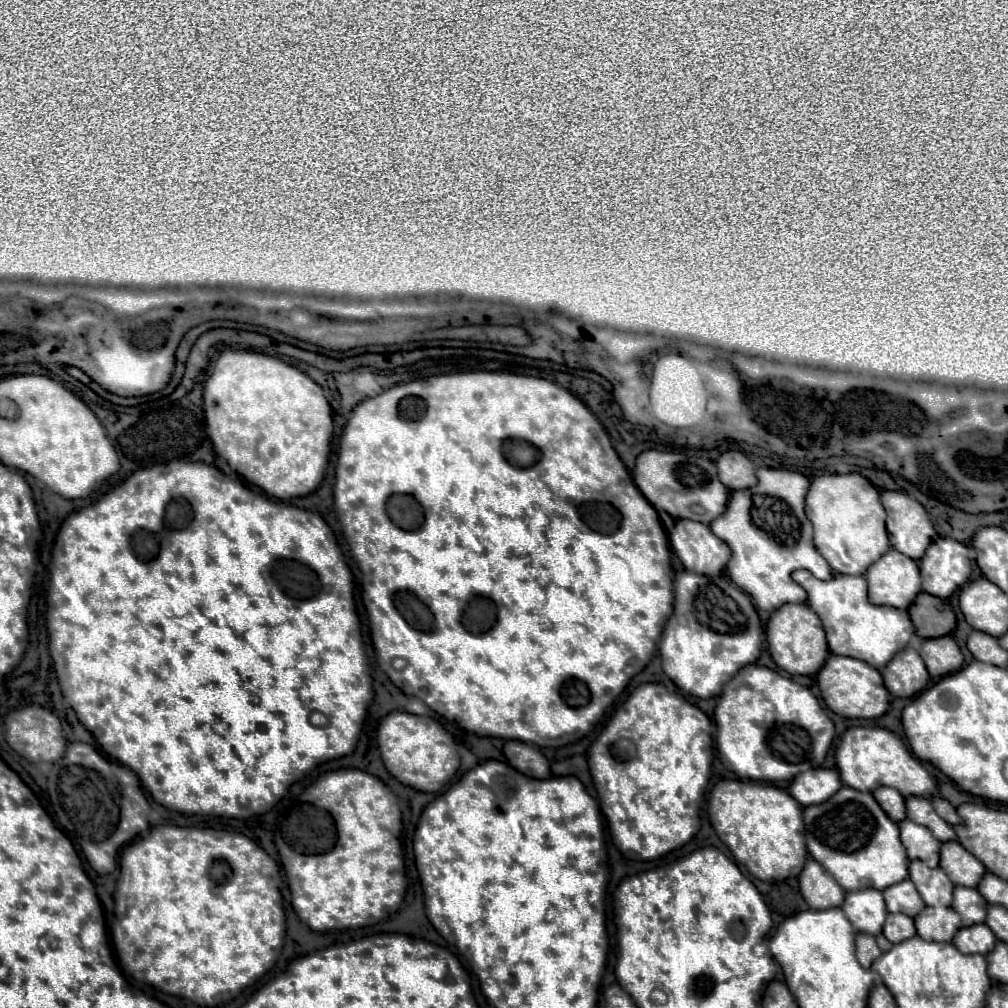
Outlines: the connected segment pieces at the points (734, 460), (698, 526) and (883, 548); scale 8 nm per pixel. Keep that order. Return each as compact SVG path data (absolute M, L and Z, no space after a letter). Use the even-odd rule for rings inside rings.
M727 451L717 459L719 481L731 491L753 487L757 483L755 465L741 451Z
M679 519L675 523L669 541L683 567L699 575L719 575L731 555L727 543L713 535L709 525L689 519Z
M859 473L821 475L807 493L807 517L815 529L815 547L837 573L863 575L875 559L889 551L879 491Z

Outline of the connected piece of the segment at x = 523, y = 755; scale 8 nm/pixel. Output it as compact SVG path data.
M507 741L503 745L503 753L507 757L507 761L521 771L527 777L535 777L535 779L547 779L551 775L549 771L549 761L545 759L545 755L527 743L521 741Z

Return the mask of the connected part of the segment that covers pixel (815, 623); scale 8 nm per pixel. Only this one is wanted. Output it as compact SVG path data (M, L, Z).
M785 603L771 615L767 623L767 643L773 661L789 675L815 675L829 655L821 619L805 603L803 605Z

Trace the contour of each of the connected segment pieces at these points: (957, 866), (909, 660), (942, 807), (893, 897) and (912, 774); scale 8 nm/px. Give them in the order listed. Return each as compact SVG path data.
M951 841L951 843L941 845L939 867L943 871L947 871L949 879L955 885L963 885L963 887L977 887L979 879L987 871L983 867L983 863L979 863L979 859L975 859L959 841Z
M905 647L887 663L883 673L885 687L895 697L915 697L929 685L929 673L921 655L913 647Z
M935 797L935 799L931 799L931 803L933 803L937 815L939 815L941 819L945 819L947 823L951 823L951 825L961 825L961 823L963 823L963 819L957 815L955 807L953 807L947 799L943 799L943 797Z
M909 879L887 887L883 891L883 897L889 913L905 913L909 917L917 917L925 907L921 895L915 891L915 885Z
M883 727L847 729L837 745L835 761L843 783L857 791L875 791L875 787L887 785L895 787L903 797L919 795L931 799L937 795L937 783L923 767L923 763L905 747L905 743L895 733Z

